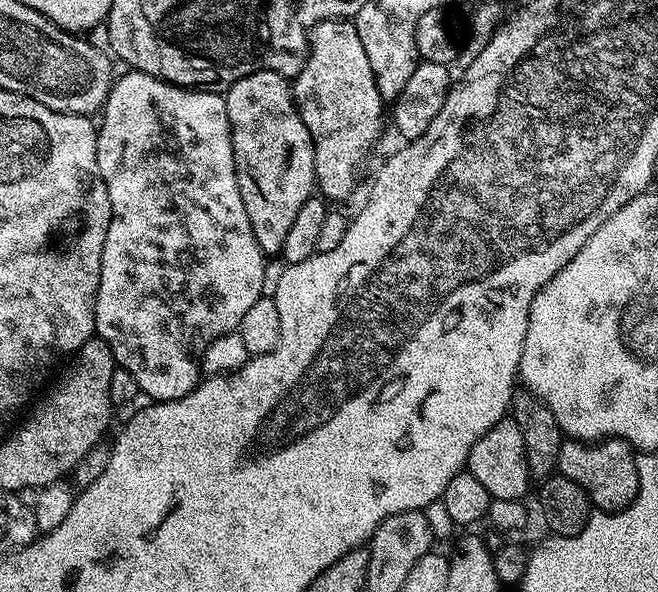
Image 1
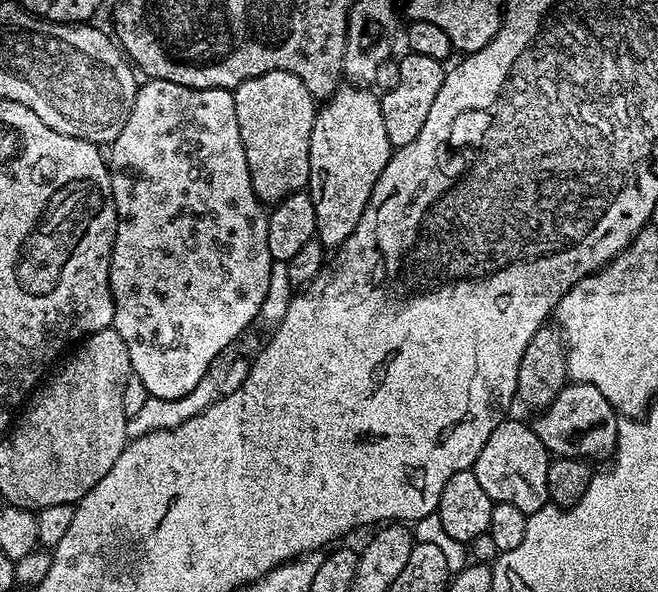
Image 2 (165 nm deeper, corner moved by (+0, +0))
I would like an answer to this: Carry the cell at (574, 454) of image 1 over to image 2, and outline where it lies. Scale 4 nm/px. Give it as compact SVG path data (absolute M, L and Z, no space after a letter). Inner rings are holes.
M565 383L564 388L539 413L531 425L538 434L542 446L553 457L565 456L571 460L607 461L615 453L618 438L618 413L610 406L608 399L598 390L598 386L589 384Z

